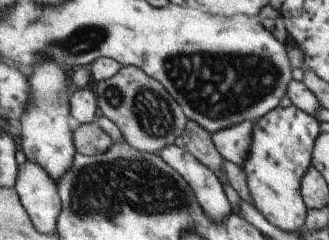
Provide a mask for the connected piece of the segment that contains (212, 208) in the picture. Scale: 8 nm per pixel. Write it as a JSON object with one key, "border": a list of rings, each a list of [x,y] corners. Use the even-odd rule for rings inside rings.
{"border":[[[174,144],[152,152],[188,181],[200,207],[214,222],[222,222],[232,212],[219,179],[185,149]]]}

